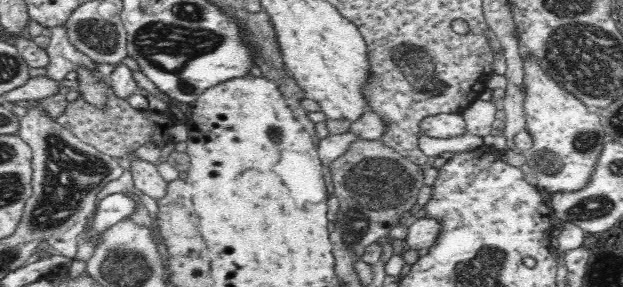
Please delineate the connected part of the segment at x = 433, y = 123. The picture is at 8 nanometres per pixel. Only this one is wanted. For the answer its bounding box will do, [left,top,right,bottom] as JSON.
[418,112,467,138]

